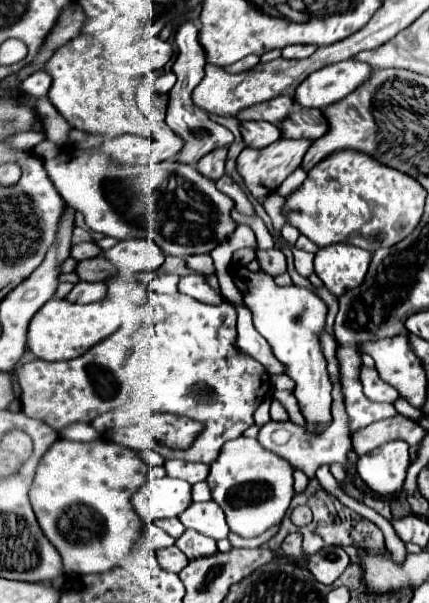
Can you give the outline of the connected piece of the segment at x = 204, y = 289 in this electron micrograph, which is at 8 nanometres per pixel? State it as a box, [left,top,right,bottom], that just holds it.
[178,273,222,305]

